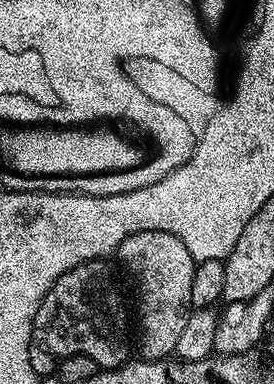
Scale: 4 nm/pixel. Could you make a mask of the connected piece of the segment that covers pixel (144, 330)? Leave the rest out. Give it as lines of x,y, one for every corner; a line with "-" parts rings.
138,232
126,240
122,240
118,258
124,261
124,266
140,281
140,354
145,362
159,362
175,355
176,345
182,337
182,328
186,328
188,316
194,307
190,300
190,284
194,284
192,273
196,271
196,261
190,256
186,244
178,240
170,232

